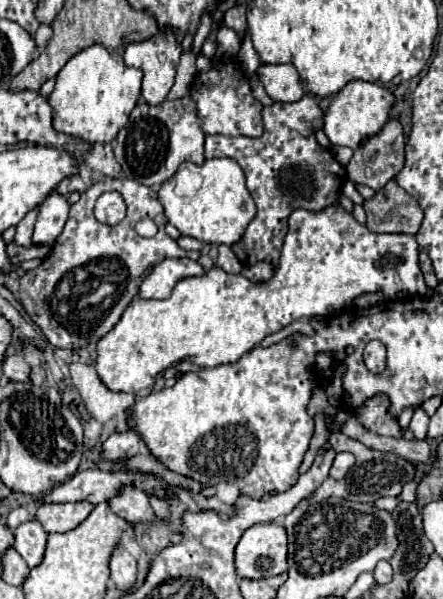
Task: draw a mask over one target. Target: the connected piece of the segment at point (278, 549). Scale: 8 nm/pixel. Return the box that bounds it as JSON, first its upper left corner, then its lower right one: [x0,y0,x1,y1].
[236,523,288,579]

